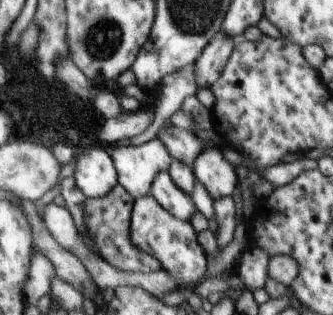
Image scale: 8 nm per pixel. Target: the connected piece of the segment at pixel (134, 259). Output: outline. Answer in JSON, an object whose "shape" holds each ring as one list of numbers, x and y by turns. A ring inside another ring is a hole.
{"shape":[[116,184,109,190,109,194,101,197,86,197,83,204,85,214,85,232,87,238,91,238,91,246,97,250,97,254,111,266,126,273,151,273,161,269,161,264,147,252,137,248,131,240,130,222,133,210,134,198,121,186]]}

